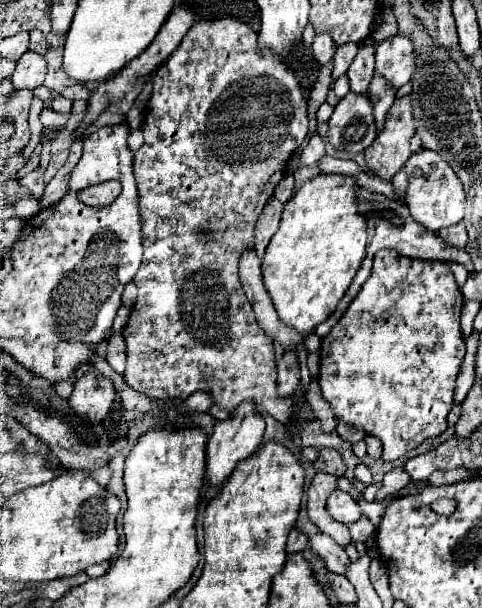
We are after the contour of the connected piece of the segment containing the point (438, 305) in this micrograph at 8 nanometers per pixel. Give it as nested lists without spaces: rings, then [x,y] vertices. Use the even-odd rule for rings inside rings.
[[[383,249],[375,255],[373,261],[373,273],[371,277],[365,281],[365,285],[361,287],[361,291],[357,293],[357,297],[353,299],[353,303],[349,305],[349,309],[345,311],[345,315],[341,317],[341,321],[331,329],[331,333],[321,341],[321,367],[319,367],[319,387],[323,397],[327,399],[327,403],[331,405],[337,423],[347,423],[351,427],[357,427],[361,431],[365,431],[367,435],[373,435],[381,441],[383,445],[383,461],[395,461],[399,457],[405,457],[407,453],[411,453],[413,449],[417,449],[425,439],[429,437],[439,437],[445,429],[447,429],[447,413],[453,407],[453,391],[455,391],[455,379],[461,367],[461,361],[465,357],[465,339],[461,335],[459,329],[459,315],[463,309],[463,295],[451,275],[451,271],[439,263],[439,261],[419,261],[419,259],[411,259],[411,257],[403,257],[397,251],[391,249]]]

